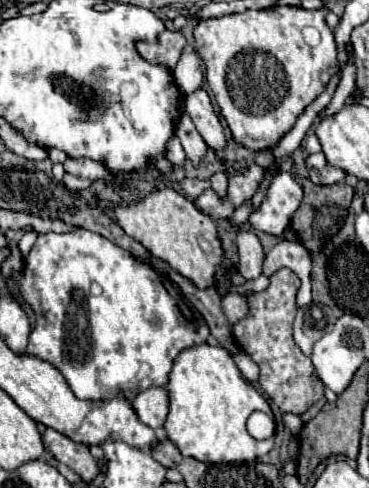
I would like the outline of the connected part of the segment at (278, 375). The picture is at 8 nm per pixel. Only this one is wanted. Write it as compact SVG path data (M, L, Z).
M279 269L277 273L273 273L273 281L263 293L253 293L249 297L249 313L245 319L233 325L233 331L245 353L259 365L259 385L267 393L267 397L281 409L281 413L303 415L323 397L323 383L315 375L311 359L305 357L293 343L291 325L297 311L297 289L299 277L291 269Z

